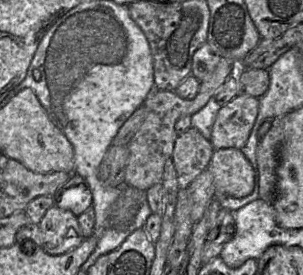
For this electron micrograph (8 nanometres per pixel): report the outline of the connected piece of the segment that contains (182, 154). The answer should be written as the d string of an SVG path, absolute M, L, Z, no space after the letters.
M195 128L177 137L172 160L180 188L188 188L207 169L214 150L211 142Z

